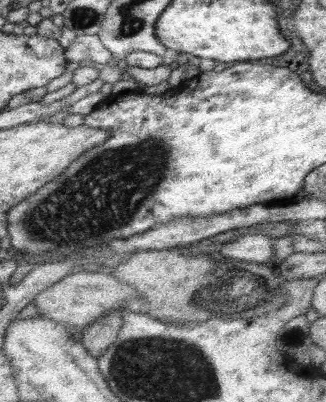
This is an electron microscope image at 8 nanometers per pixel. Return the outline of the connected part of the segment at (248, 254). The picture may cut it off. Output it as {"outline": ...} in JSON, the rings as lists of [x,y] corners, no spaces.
{"outline":[[[245,234],[219,247],[219,253],[244,262],[266,263],[272,256],[274,238],[263,234]]]}

